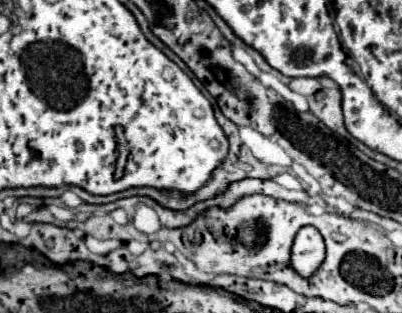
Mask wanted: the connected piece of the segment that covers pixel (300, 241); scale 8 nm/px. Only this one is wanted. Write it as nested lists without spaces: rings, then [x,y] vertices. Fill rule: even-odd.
[[[305,226],[297,232],[291,246],[291,268],[299,276],[313,276],[325,260],[325,240],[313,226]]]

